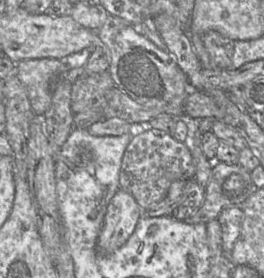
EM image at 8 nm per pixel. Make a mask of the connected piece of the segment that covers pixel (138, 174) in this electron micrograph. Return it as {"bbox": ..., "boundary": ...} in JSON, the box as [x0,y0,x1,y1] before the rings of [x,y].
{"bbox":[119,126,196,209],"boundary":[[[149,126],[131,133],[119,175],[120,189],[130,193],[140,207],[148,209],[167,196],[171,184],[176,180],[195,180],[196,167],[189,148],[173,135],[155,131]]]}

